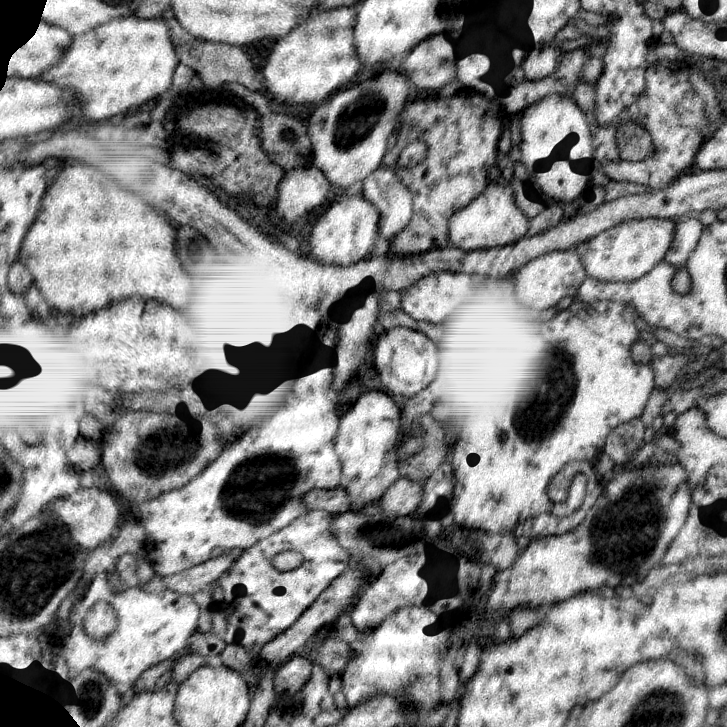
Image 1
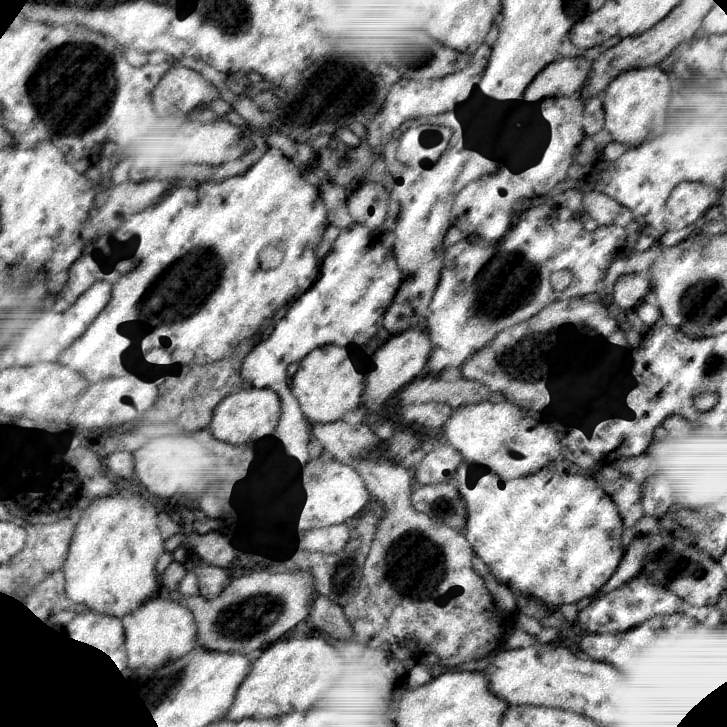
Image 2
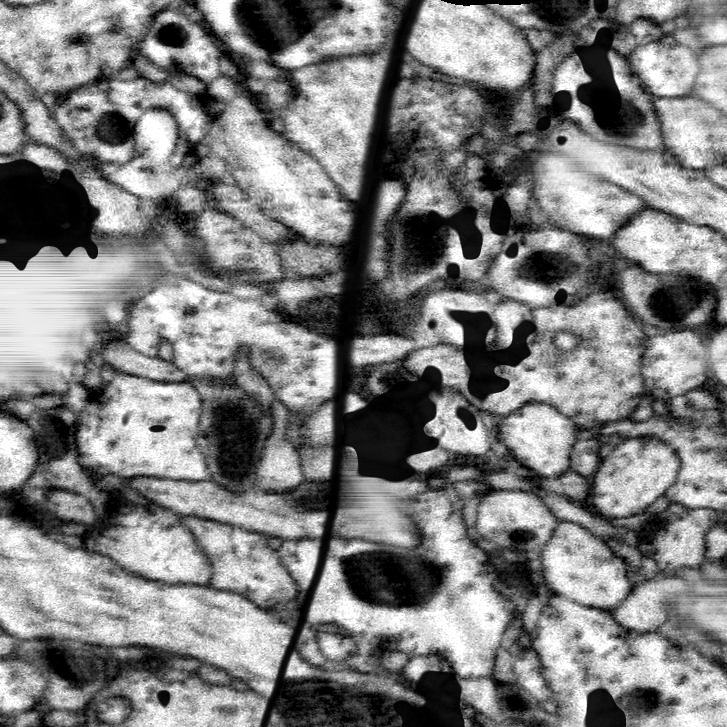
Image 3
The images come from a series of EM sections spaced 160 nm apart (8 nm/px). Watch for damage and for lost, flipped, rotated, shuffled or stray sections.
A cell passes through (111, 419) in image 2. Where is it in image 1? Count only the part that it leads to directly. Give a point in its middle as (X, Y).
(541, 283)

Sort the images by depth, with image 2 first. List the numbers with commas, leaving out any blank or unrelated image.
2, 1, 3

